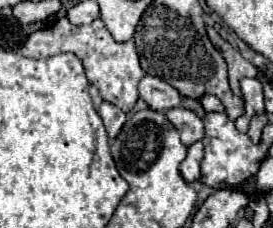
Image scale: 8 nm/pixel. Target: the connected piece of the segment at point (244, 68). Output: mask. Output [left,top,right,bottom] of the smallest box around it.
[207,27,257,97]

